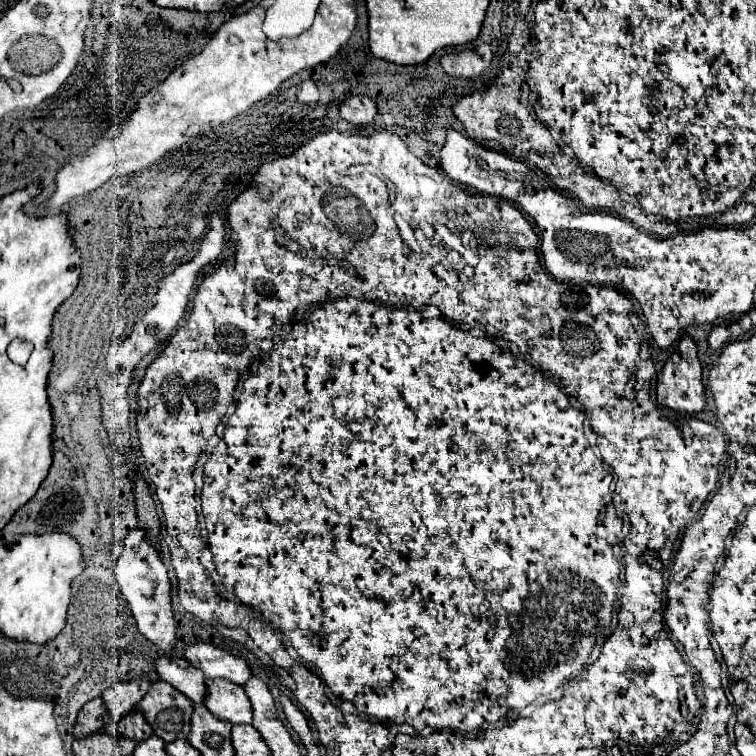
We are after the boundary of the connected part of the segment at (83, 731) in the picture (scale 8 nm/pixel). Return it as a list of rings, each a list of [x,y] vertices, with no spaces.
[[[94,699],[80,709],[76,723],[74,723],[74,729],[72,729],[72,735],[74,735],[74,739],[82,739],[86,735],[100,733],[106,729],[106,721],[110,723],[110,717],[104,709],[102,699]]]

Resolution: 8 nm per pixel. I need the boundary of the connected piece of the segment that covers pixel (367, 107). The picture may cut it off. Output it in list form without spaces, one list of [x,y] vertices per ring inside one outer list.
[[[352,95],[340,103],[340,115],[352,125],[366,125],[376,115],[376,103],[368,95]]]

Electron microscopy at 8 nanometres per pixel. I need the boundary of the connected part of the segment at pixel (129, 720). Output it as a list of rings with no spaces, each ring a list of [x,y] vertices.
[[[130,711],[114,727],[116,727],[116,735],[132,739],[136,743],[140,743],[140,741],[144,741],[144,739],[148,739],[152,735],[150,725],[146,723],[146,719],[144,719],[144,715],[140,711]]]

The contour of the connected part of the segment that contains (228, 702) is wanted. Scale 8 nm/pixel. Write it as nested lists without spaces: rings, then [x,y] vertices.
[[[206,679],[206,709],[230,723],[252,723],[252,707],[240,685],[232,681]]]

